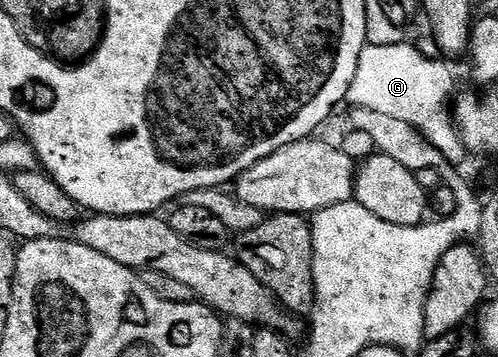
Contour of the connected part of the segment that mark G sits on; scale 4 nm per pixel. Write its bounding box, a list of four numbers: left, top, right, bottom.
[346,43,466,166]

